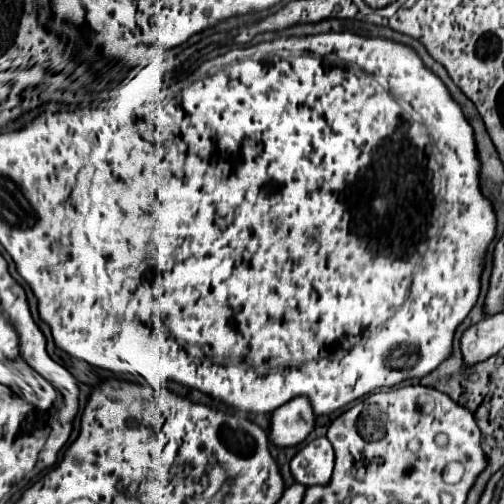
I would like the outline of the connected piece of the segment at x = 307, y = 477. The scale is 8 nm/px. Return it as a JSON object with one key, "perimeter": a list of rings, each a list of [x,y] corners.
{"perimeter":[[[327,437],[313,439],[307,443],[293,459],[291,459],[291,473],[293,477],[311,487],[311,485],[325,485],[331,479],[333,471],[333,447]]]}

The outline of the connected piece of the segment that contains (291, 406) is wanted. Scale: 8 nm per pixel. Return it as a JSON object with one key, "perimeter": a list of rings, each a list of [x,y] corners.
{"perimeter":[[[295,397],[273,413],[269,439],[277,447],[299,445],[315,429],[315,419],[311,401],[307,397]]]}

